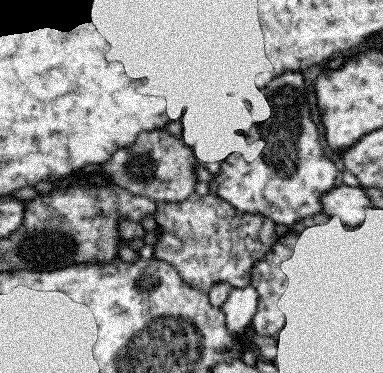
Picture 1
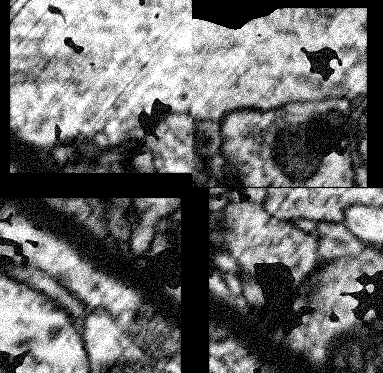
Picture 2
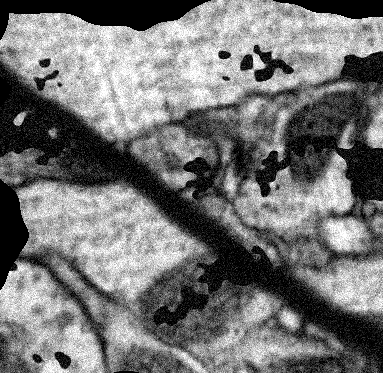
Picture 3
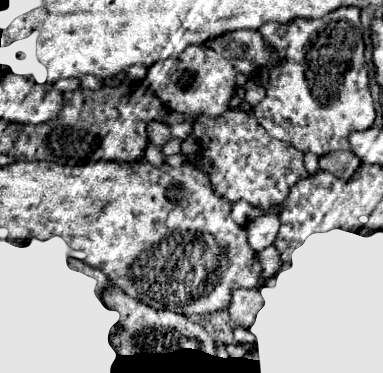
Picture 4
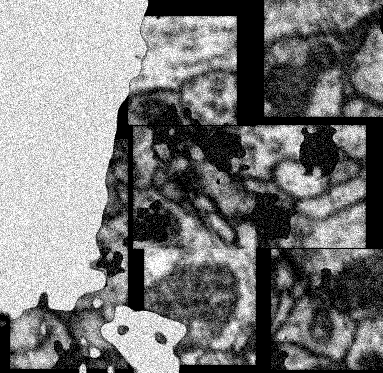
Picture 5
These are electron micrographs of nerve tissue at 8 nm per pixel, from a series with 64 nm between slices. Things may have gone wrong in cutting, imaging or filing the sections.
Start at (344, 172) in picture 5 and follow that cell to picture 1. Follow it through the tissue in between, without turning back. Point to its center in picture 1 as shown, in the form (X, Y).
(382, 199)

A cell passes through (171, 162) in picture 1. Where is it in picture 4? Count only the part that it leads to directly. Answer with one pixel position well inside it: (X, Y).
(199, 82)

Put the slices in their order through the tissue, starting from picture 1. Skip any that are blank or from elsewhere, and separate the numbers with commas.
1, 4, 3, 2, 5

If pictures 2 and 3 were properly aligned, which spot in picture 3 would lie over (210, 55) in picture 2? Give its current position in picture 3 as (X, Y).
(216, 45)

